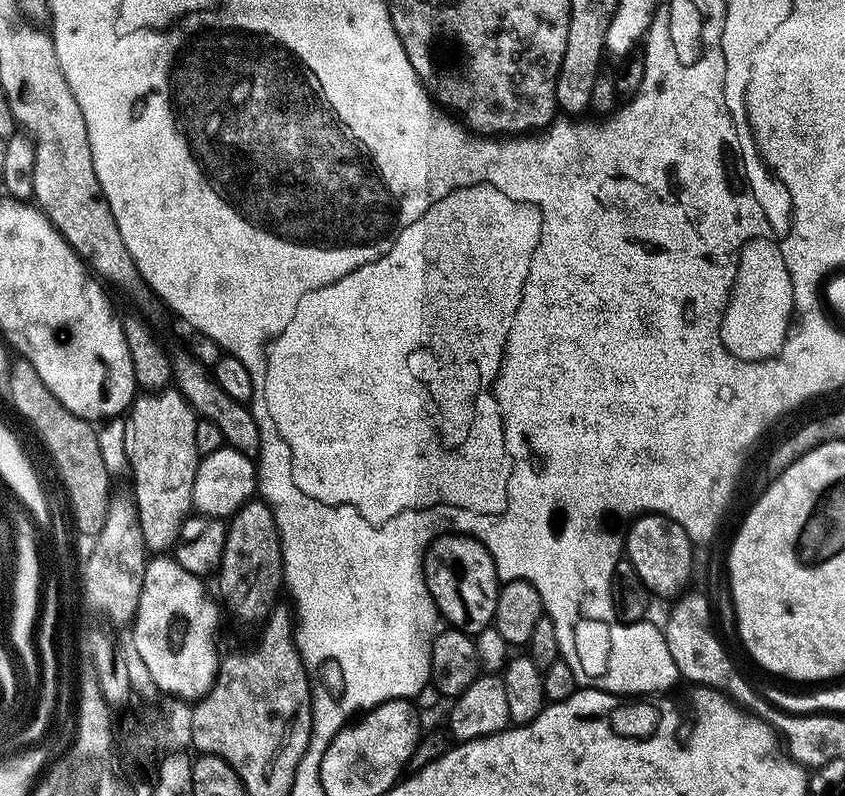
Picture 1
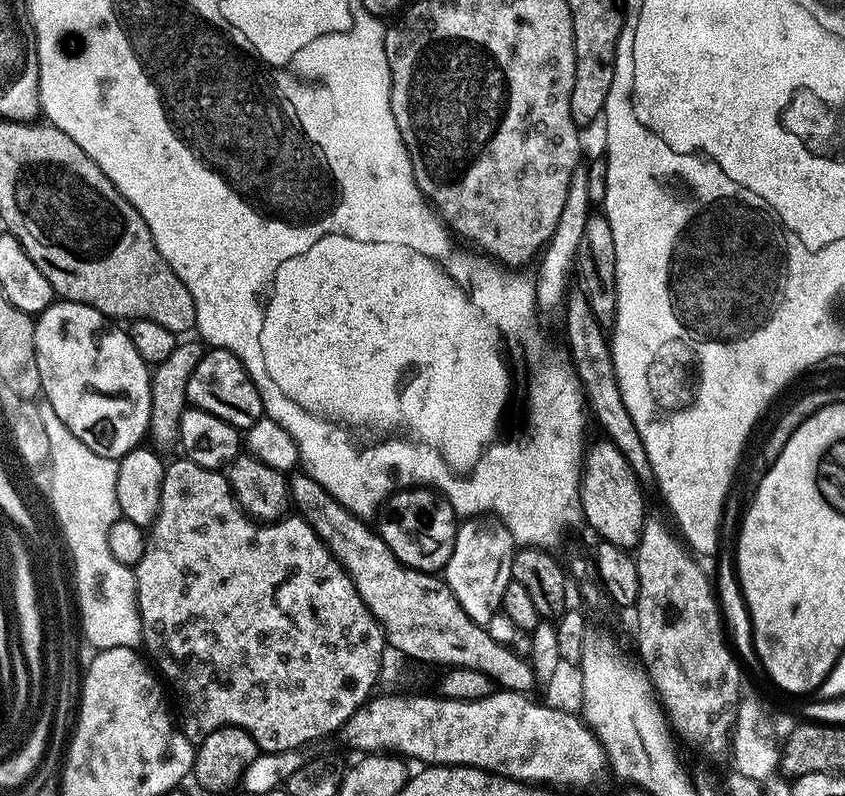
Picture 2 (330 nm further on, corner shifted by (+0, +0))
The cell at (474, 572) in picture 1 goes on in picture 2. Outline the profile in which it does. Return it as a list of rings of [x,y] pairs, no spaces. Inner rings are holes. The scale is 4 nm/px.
[[[417,486],[393,492],[379,509],[374,527],[403,564],[435,573],[443,569],[454,550],[458,517],[443,494],[437,494],[427,486]]]

